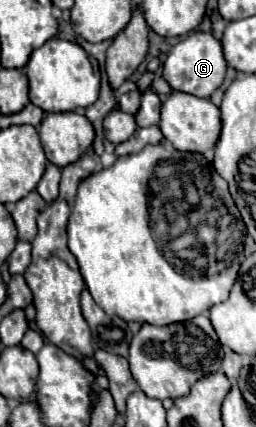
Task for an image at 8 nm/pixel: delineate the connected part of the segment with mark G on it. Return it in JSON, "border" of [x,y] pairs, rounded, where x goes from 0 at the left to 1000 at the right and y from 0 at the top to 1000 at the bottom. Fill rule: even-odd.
{"border":[[[750,73],[727,91],[688,101],[641,148],[641,185],[680,213],[719,213],[766,227],[820,227],[875,190],[883,138],[867,129],[867,101],[828,77]]]}

